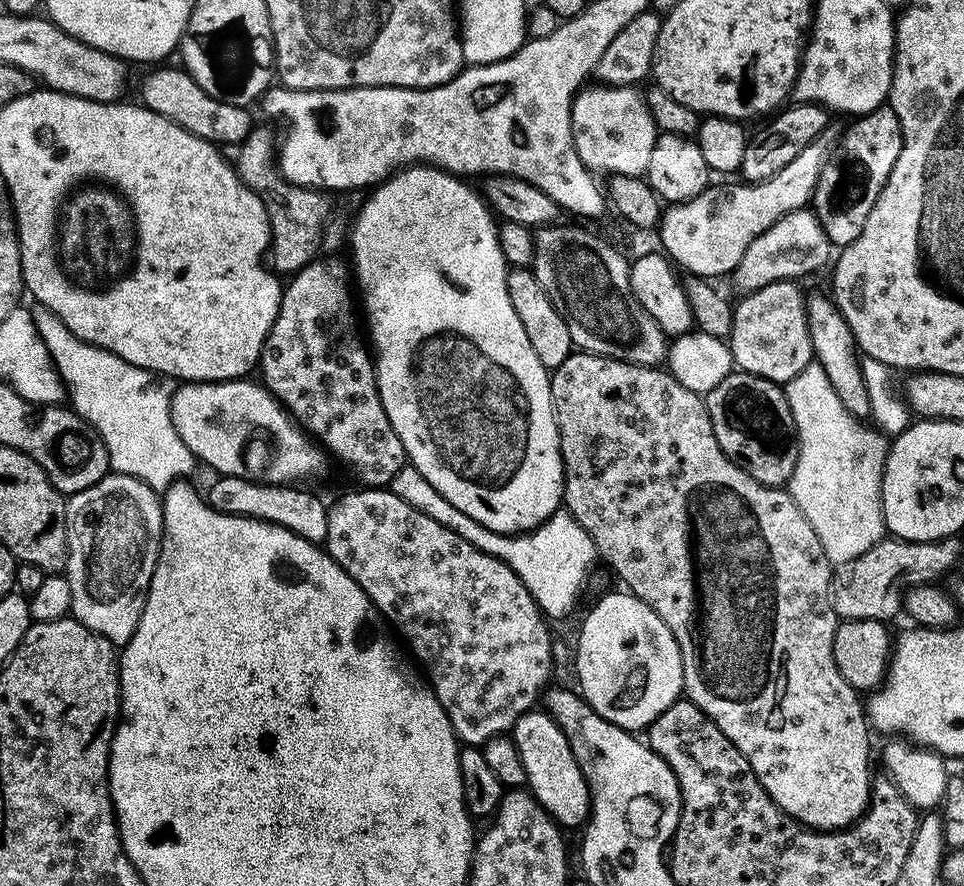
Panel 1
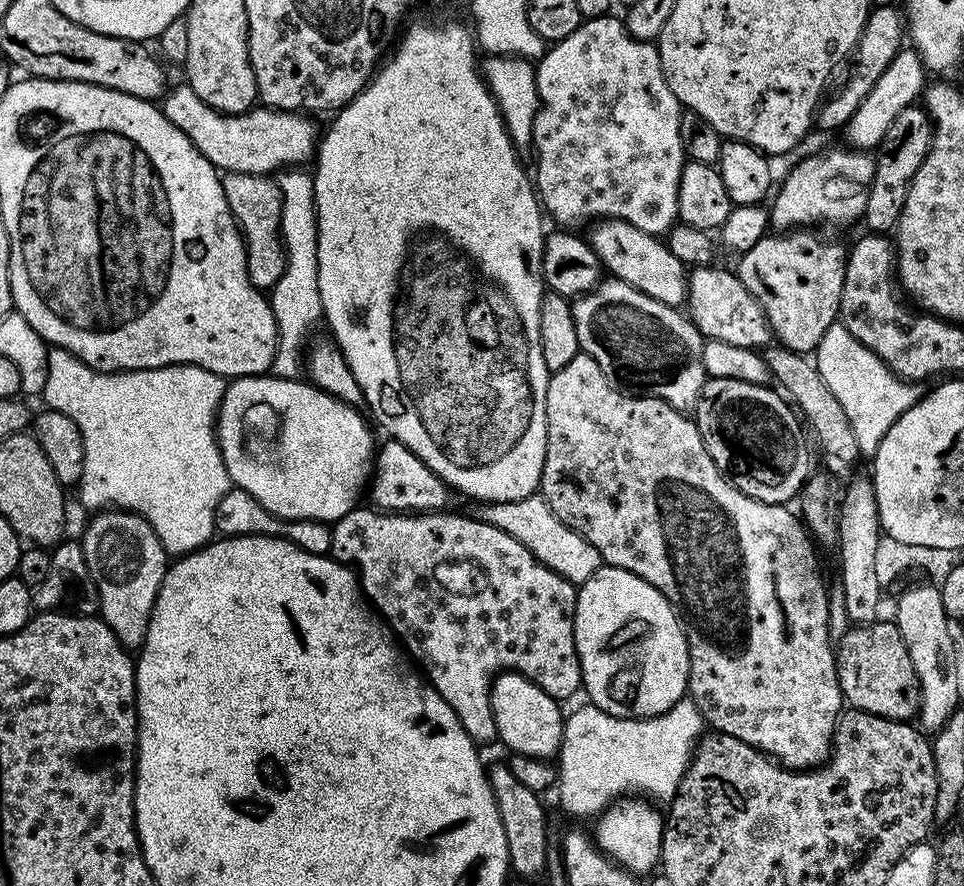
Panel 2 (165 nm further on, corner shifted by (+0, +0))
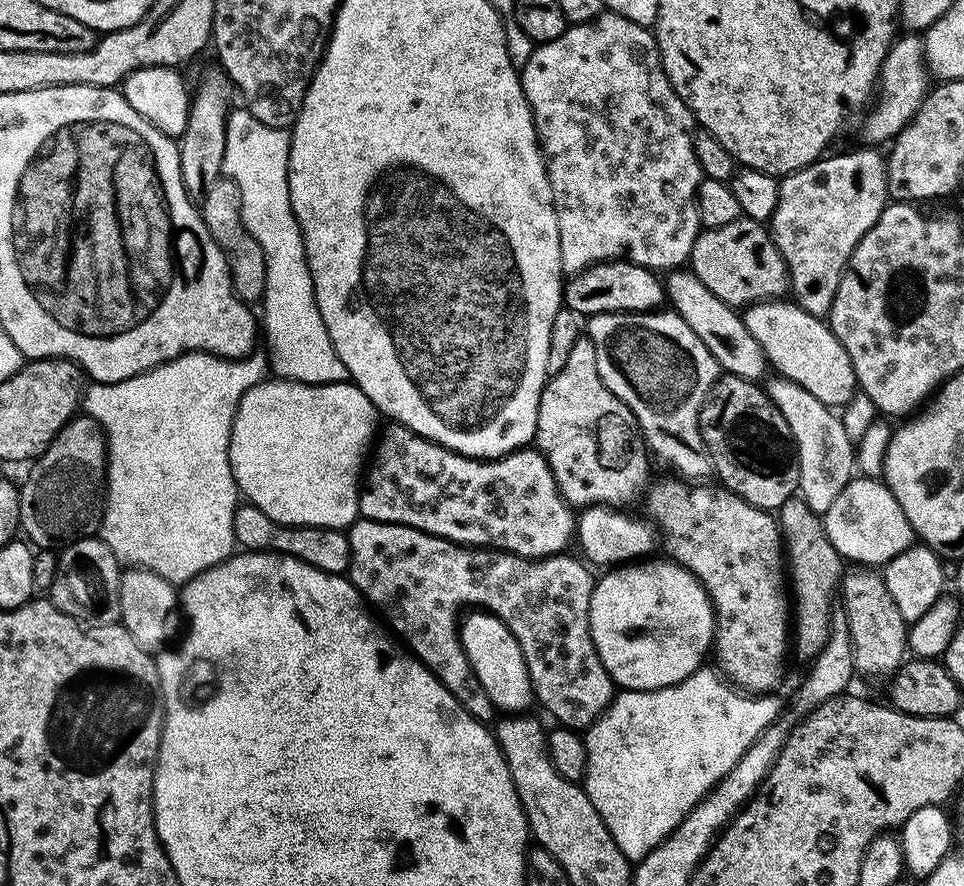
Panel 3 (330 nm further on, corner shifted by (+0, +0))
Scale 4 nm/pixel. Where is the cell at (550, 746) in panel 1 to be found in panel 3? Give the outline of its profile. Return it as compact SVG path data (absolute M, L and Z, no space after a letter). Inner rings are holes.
M472 610L468 617L461 619L458 624L460 633L460 645L464 647L464 653L468 655L468 666L471 675L480 683L482 691L488 695L488 700L496 708L501 708L504 714L524 714L529 711L528 707L533 707L534 693L532 691L532 675L528 672L526 658L518 646L518 638L510 634L510 630L502 623L497 616L491 612L483 610Z

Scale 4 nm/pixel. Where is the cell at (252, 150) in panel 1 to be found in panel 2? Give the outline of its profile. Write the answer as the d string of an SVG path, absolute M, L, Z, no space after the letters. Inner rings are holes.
M224 172L220 177L220 185L222 186L222 194L226 194L230 214L236 219L236 225L240 228L240 233L244 235L248 280L255 288L271 290L278 282L278 278L282 278L284 273L284 240L280 237L280 223L282 222L280 185L271 175L255 176L241 172Z

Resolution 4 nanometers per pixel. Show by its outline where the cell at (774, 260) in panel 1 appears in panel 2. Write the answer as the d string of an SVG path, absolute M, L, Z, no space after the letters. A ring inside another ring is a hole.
M843 146L844 148L836 148L833 152L824 152L821 156L812 156L809 160L804 160L801 162L800 165L797 166L796 169L793 170L792 173L789 174L788 177L784 180L784 185L779 188L778 191L775 193L774 199L771 201L770 204L770 224L773 229L776 230L796 230L799 229L801 226L816 226L812 224L820 224L825 220L828 224L848 224L851 220L859 221L861 217L863 217L864 211L866 210L866 198L870 194L870 186L872 185L872 179L874 178L874 174L876 173L876 160L873 159L867 151L864 150L853 150L851 147Z

